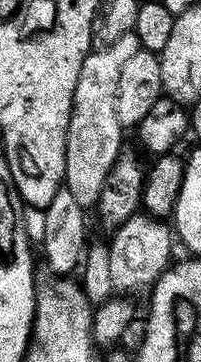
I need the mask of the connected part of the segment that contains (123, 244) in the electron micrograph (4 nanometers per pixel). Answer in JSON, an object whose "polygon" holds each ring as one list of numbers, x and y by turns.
{"polygon":[[148,213,131,216,125,224,112,232,113,244,109,247,109,271,107,277,121,293,152,288,161,274,170,266,175,247,175,235,168,222,154,219]]}

